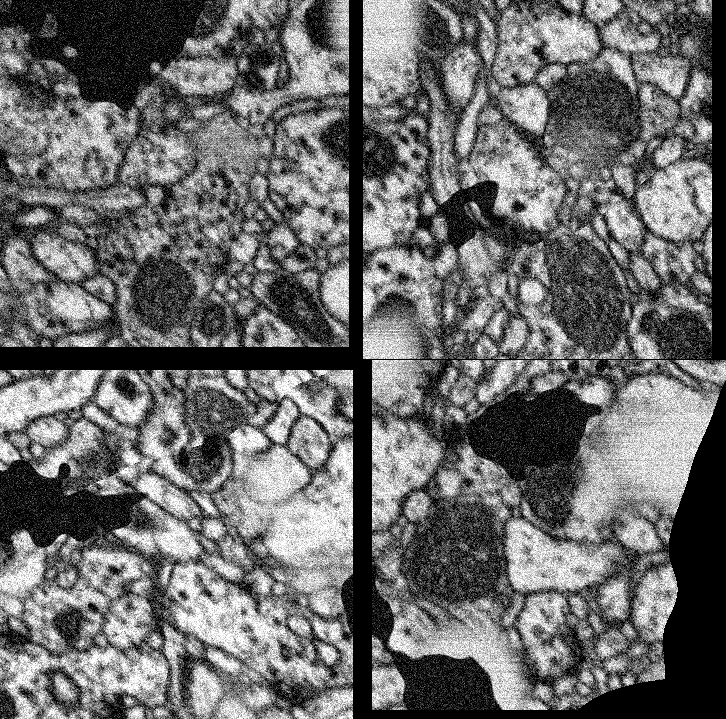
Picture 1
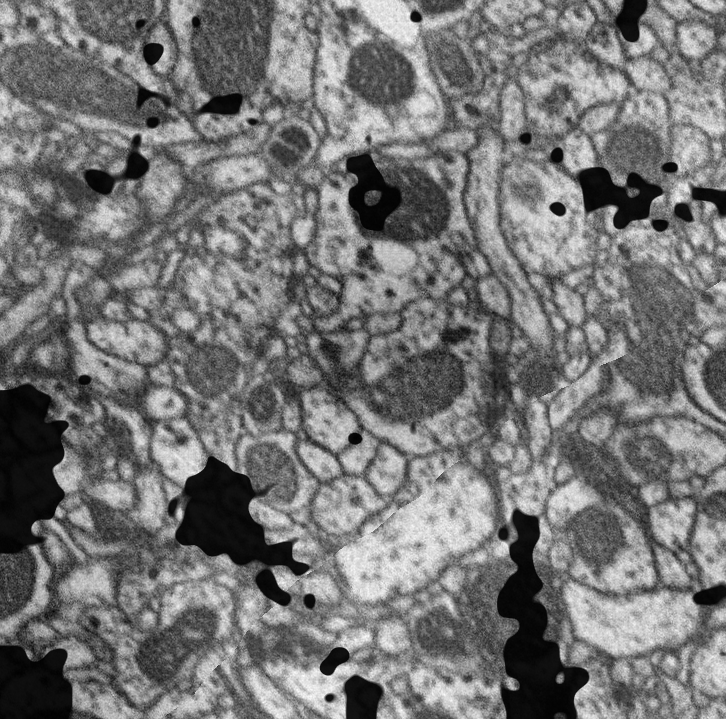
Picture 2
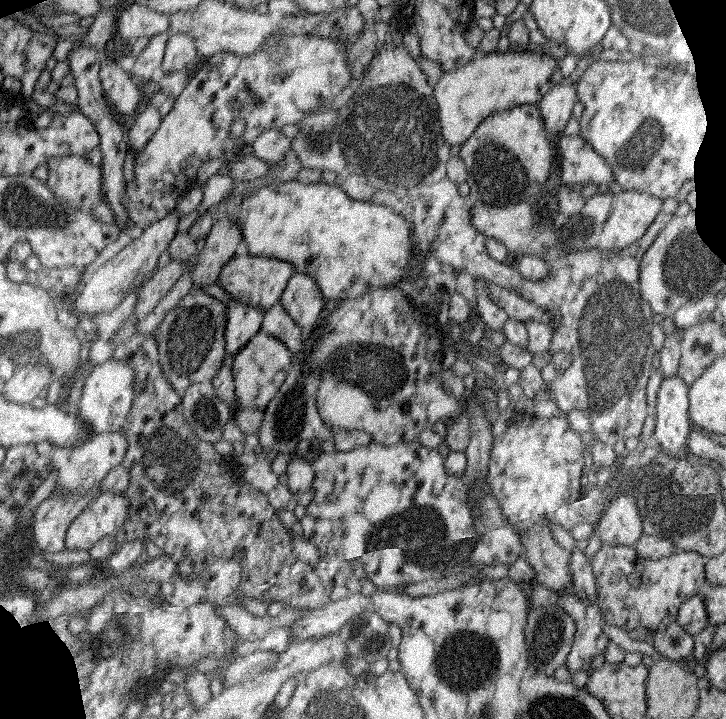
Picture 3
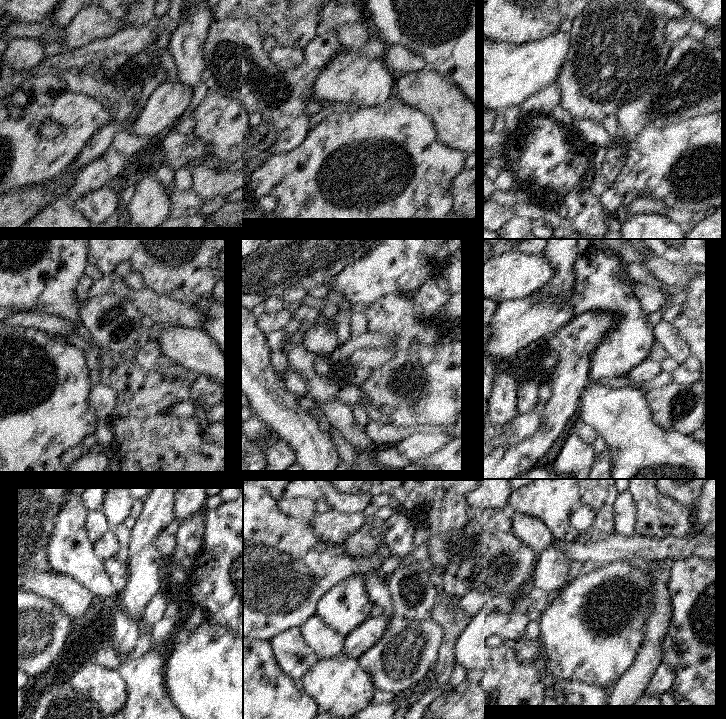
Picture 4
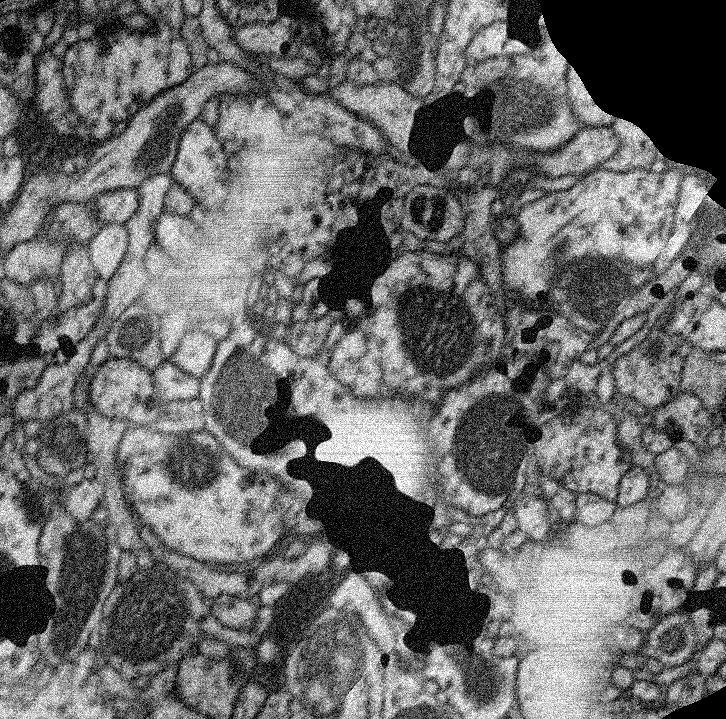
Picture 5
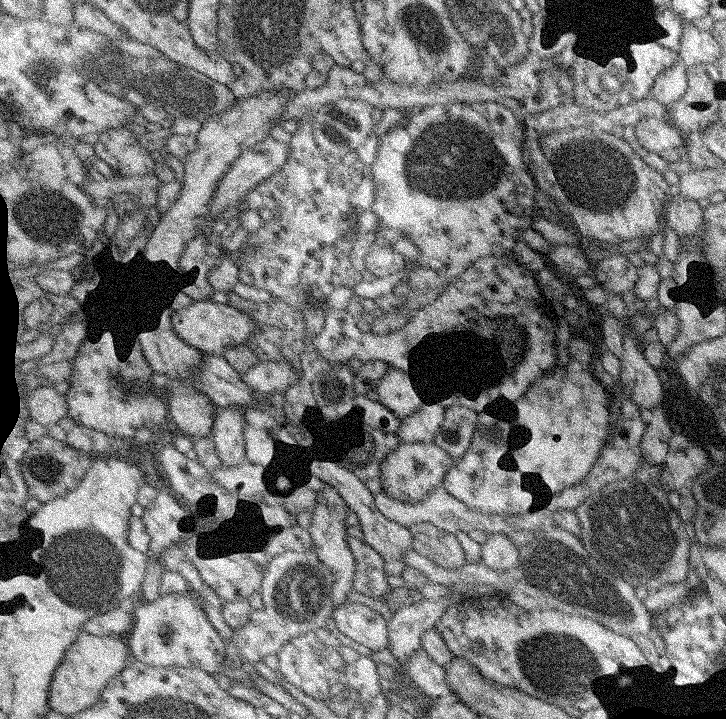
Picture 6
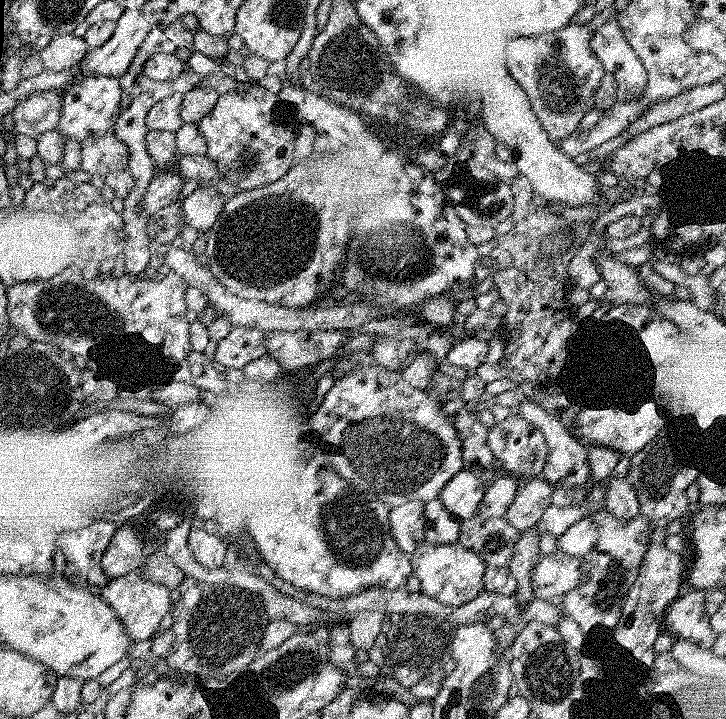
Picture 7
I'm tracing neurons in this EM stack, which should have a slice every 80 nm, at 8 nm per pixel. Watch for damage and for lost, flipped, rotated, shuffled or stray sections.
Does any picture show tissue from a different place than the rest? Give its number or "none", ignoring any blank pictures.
none

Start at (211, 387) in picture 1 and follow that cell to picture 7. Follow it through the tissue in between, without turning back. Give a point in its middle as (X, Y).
(494, 539)

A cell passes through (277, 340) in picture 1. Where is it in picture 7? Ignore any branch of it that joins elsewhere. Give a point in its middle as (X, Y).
(462, 495)

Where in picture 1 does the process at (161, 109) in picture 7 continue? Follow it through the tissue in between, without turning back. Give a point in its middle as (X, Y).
(621, 33)

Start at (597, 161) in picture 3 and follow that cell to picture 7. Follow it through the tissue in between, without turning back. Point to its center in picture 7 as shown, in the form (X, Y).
(83, 550)

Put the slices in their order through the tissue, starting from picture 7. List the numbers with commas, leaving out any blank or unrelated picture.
7, 5, 6, 4, 2, 3, 1

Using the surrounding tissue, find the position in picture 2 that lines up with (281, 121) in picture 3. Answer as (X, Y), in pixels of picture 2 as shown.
(411, 665)

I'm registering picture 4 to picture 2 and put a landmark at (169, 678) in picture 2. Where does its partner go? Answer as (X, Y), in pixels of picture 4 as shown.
(262, 113)

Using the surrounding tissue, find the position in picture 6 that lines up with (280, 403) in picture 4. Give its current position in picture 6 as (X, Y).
(180, 223)

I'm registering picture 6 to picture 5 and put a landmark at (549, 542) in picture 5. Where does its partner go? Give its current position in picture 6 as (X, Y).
(688, 132)

